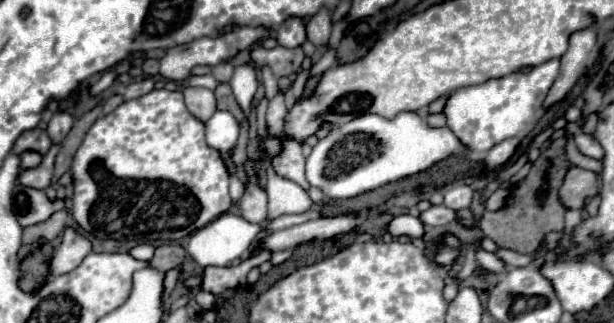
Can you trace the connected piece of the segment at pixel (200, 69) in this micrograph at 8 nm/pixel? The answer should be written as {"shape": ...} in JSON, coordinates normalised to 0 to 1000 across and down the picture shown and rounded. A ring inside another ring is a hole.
{"shape":[[[360,192],[353,204],[318,204],[311,217],[311,235],[331,235],[331,229],[350,235],[353,254],[373,254],[376,235],[379,235],[379,198],[376,192]]]}

